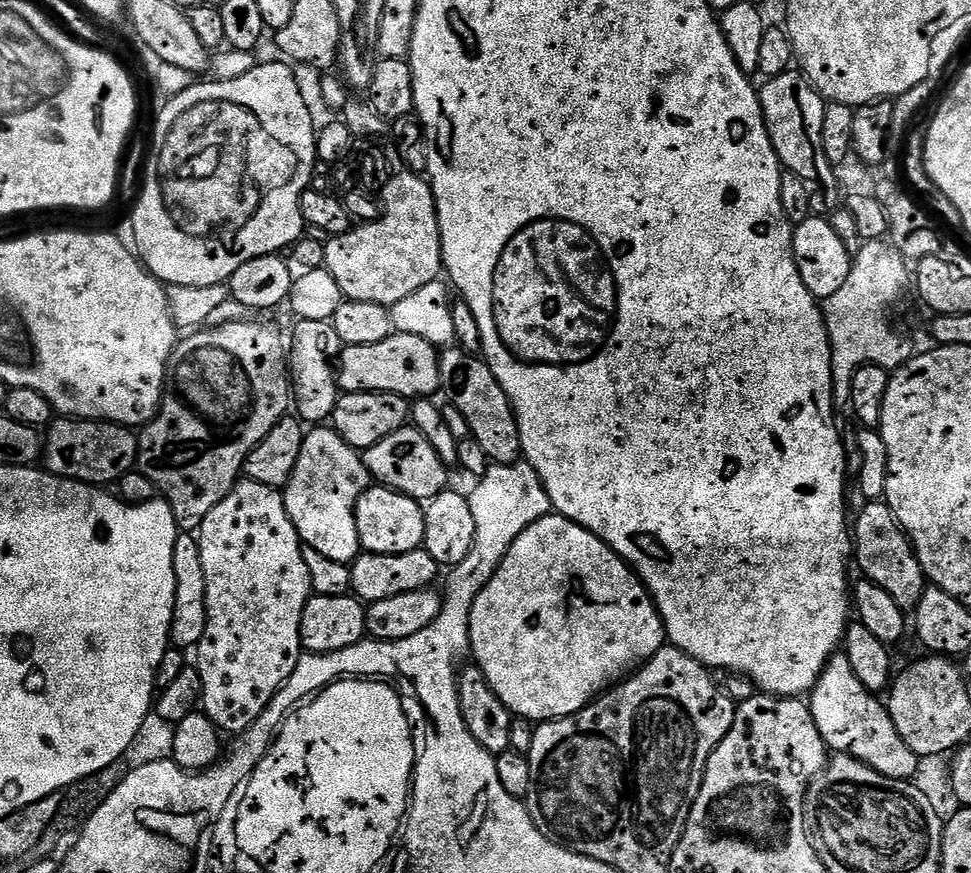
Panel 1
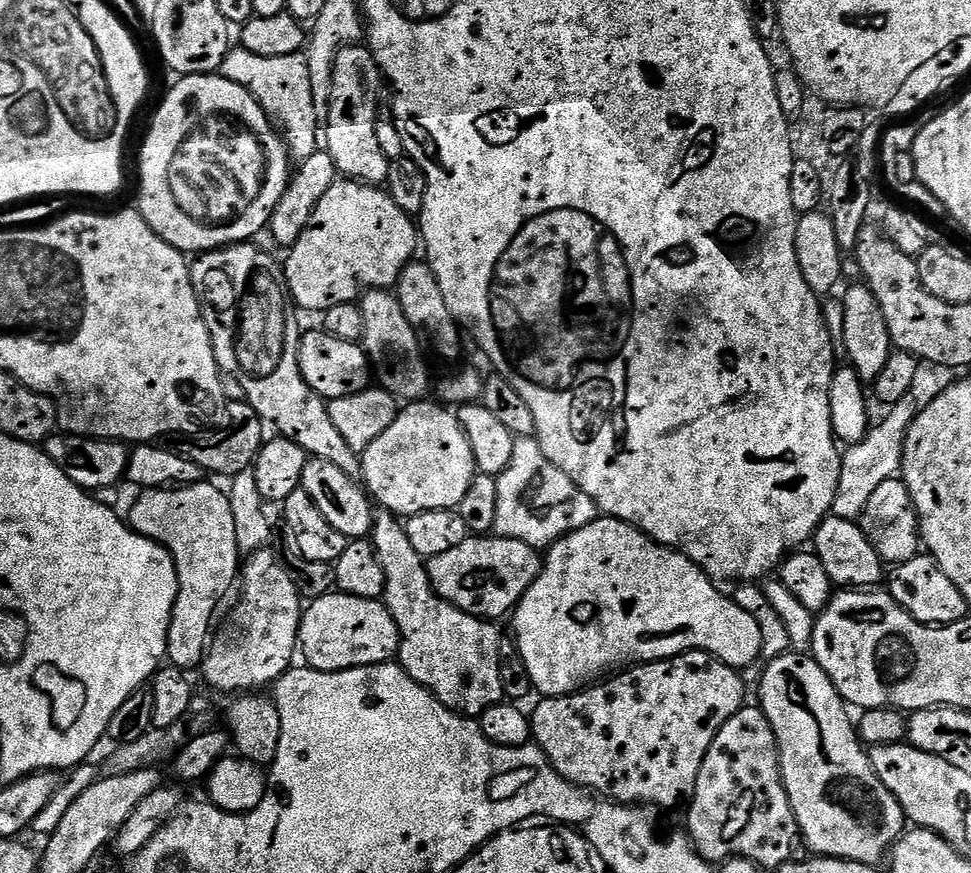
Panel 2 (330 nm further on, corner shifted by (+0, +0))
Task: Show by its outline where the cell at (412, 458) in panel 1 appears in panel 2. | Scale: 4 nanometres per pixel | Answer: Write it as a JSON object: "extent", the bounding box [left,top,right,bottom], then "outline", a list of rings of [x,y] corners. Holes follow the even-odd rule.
{"extent":[362,403,478,518],"outline":[[[428,403],[401,407],[390,430],[374,438],[362,454],[362,480],[371,499],[400,518],[426,510],[458,509],[478,475],[470,442],[466,442],[455,411]]]}

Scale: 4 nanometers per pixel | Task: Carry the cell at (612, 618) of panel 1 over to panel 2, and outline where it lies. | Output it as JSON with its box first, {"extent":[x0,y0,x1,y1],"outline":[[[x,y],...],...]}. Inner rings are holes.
{"extent":[510,515,764,698],"outline":[[[601,515],[594,522],[574,530],[568,536],[563,536],[547,549],[538,578],[530,586],[530,590],[526,590],[526,594],[510,616],[512,632],[516,635],[515,651],[522,658],[524,671],[528,674],[531,687],[535,691],[537,688],[541,692],[539,695],[544,698],[570,696],[573,692],[579,692],[585,686],[599,681],[613,670],[620,670],[625,666],[651,664],[654,660],[671,660],[673,656],[680,656],[684,652],[709,652],[723,664],[728,664],[737,670],[745,670],[744,668],[750,667],[759,658],[760,651],[764,648],[764,632],[760,629],[759,622],[742,605],[735,604],[728,596],[723,596],[715,587],[719,588],[712,577],[706,575],[694,561],[686,558],[681,552],[675,552],[665,544],[651,540],[646,533],[639,532],[637,528],[626,522],[615,520],[612,516]]]}

